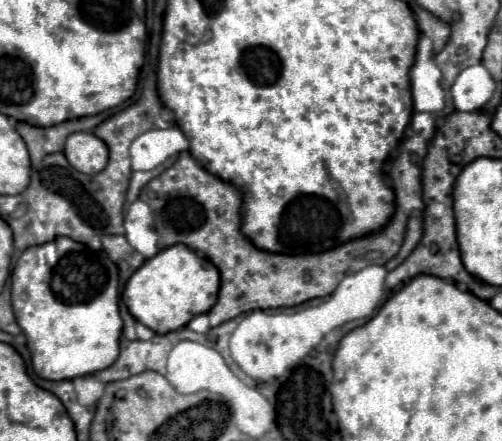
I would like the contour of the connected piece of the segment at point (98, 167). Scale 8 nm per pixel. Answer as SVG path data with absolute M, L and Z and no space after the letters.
M74 132L66 140L68 162L84 174L98 174L108 164L108 146L92 132Z

